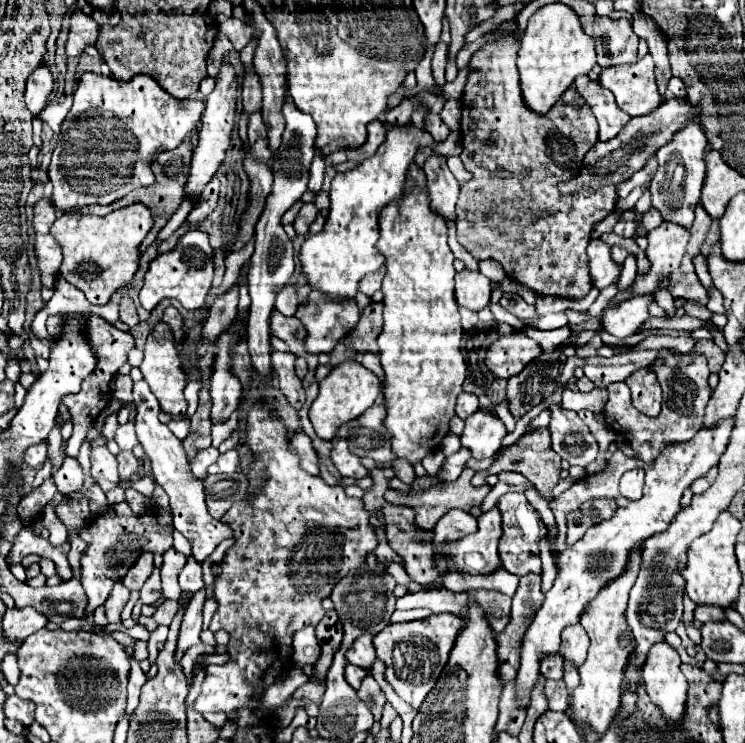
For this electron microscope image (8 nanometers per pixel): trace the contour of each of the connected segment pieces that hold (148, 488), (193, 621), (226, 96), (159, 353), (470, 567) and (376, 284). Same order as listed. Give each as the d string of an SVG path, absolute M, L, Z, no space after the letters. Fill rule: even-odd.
M148 476L135 482L134 481L132 482L130 479L127 480L120 479L119 484L125 486L126 488L133 488L148 497L151 497L156 487L156 482Z
M204 589L198 591L184 613L182 625L180 625L180 635L178 635L178 647L176 647L176 659L182 659L184 651L192 645L200 643L200 631L202 631L202 607L204 607Z
M222 63L220 77L216 79L216 89L208 95L208 101L206 101L198 147L194 149L188 181L184 185L184 199L192 201L192 207L198 205L204 187L210 183L210 179L216 175L216 171L224 163L224 155L226 155L226 149L230 147L230 135L232 135L232 127L234 127L234 117L236 117L236 91L238 91L238 85L236 85L234 69L232 69L232 65Z
M160 335L148 337L140 371L156 395L162 411L170 413L176 419L182 419L188 407L184 399L186 373L176 351L176 341Z
M490 509L478 517L478 531L458 539L458 543L444 543L436 547L436 555L446 561L448 571L490 575L502 567L498 557L498 539L502 535L502 517L498 509Z
M380 271L370 273L370 275L366 275L366 277L360 281L360 291L366 293L368 297L372 297L380 287L382 287L382 273L380 273Z

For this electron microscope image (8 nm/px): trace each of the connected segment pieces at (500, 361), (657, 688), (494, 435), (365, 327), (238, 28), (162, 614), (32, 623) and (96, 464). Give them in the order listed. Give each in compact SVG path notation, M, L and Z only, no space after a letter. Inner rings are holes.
M512 333L492 343L486 353L486 367L500 379L518 375L532 359L542 353L542 347L524 333Z
M666 641L652 645L642 667L646 691L650 699L662 709L668 721L680 721L686 709L688 683L680 671L680 657Z
M480 409L464 421L462 447L468 447L474 459L488 459L500 451L504 435L504 423L490 411Z
M372 303L362 311L358 327L344 337L344 345L348 349L360 353L378 353L376 337L382 331L382 303Z
M228 18L219 25L220 30L233 43L236 50L243 49L251 40L253 29L237 18ZM245 34L245 37L243 36Z
M167 599L158 607L158 611L154 613L154 619L158 621L158 625L170 627L172 615L176 615L176 611L180 611L180 603L172 599Z
M32 607L8 609L4 615L4 635L8 639L26 639L38 629L46 627L48 619Z
M92 451L92 475L96 477L98 485L106 493L118 485L118 471L116 471L116 457L110 451Z

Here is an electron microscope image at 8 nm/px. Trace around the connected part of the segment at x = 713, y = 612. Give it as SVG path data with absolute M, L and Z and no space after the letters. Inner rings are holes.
M698 605L694 613L696 621L708 623L708 621L726 621L726 615L720 607L708 607L708 605Z

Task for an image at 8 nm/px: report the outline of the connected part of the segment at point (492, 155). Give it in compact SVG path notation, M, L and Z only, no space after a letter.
M510 33L508 37L500 39L500 41L494 41L494 43L488 43L482 51L478 51L472 59L470 59L470 65L472 65L472 73L470 73L470 79L466 83L466 89L464 89L464 97L462 97L462 145L464 145L464 151L460 155L466 171L472 173L472 179L460 189L460 199L456 203L456 227L458 227L458 243L468 251L472 253L474 259L482 261L482 259L494 259L498 261L506 275L522 285L526 285L528 289L536 291L538 295L560 295L560 297L570 297L570 299L582 299L588 295L588 291L592 289L592 279L590 279L590 271L588 271L588 255L586 255L586 247L588 247L588 241L590 241L590 233L594 229L594 225L598 221L602 221L614 207L616 207L616 187L602 187L602 197L566 197L566 195L560 195L556 185L558 183L564 183L568 179L574 179L576 177L576 171L580 171L580 163L586 155L586 151L590 151L596 141L598 141L598 123L596 123L596 117L592 115L592 111L586 107L588 103L578 95L578 91L574 87L570 87L558 101L558 105L554 105L550 109L548 115L538 115L534 111L530 111L522 97L520 97L520 81L518 81L518 69L516 69L516 53L518 53L518 47L520 47L520 39L516 37L516 33Z

